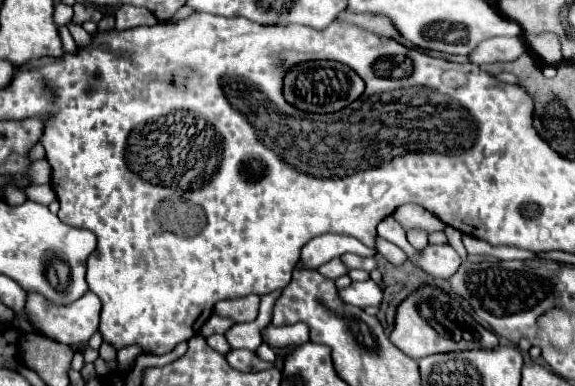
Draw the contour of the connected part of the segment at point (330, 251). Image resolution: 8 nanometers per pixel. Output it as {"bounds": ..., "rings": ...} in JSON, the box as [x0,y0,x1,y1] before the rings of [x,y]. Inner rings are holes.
{"bounds":[302,233,376,269],"rings":[[[324,233],[314,237],[308,245],[302,249],[302,261],[306,269],[318,269],[322,263],[328,263],[330,259],[336,259],[344,253],[356,253],[362,257],[376,255],[374,249],[366,247],[358,239],[350,235],[338,235],[338,233]]]}

